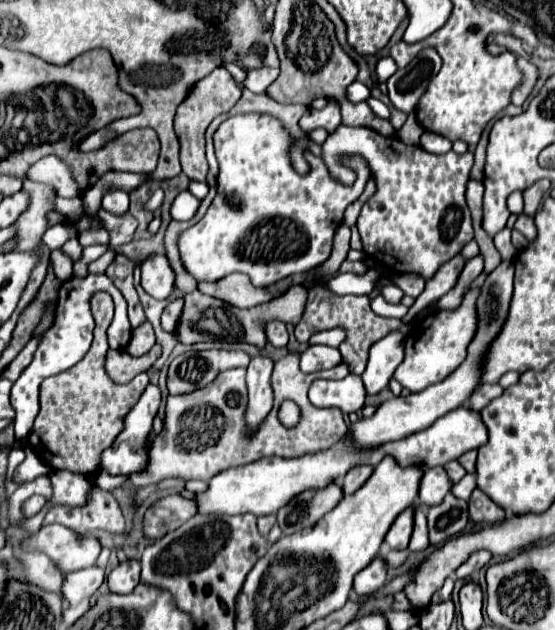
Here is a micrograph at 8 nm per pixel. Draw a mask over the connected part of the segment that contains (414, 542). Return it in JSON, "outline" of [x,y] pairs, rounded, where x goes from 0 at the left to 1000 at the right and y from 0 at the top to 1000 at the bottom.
{"outline":[[[744,802],[744,805],[748,805],[748,837],[744,837],[744,849],[737,859],[737,875],[762,875],[773,868],[769,817],[766,817],[766,808],[759,802]]]}

